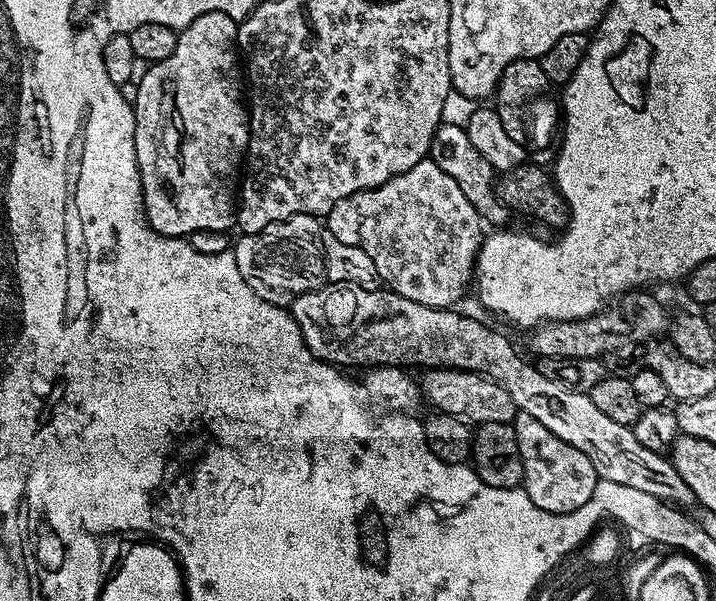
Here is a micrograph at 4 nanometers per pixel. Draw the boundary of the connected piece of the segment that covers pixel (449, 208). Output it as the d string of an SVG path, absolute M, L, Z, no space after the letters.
M431 158L418 162L418 166L410 166L410 170L390 178L382 186L367 188L342 198L326 213L326 231L334 234L338 242L346 242L346 246L358 246L366 250L381 281L391 291L402 294L402 298L410 298L410 302L431 308L451 309L459 305L456 303L463 298L464 290L473 283L476 255L486 235L485 229L480 227L482 221L478 210L470 206L458 182L439 169Z

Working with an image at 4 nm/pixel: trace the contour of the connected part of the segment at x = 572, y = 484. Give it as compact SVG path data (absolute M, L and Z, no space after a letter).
M517 415L514 421L518 438L518 454L522 458L524 471L524 493L538 506L554 514L566 514L578 510L578 506L586 506L590 502L590 494L594 494L594 486L598 479L594 470L594 462L582 454L582 450L574 450L562 438L550 434L538 418Z

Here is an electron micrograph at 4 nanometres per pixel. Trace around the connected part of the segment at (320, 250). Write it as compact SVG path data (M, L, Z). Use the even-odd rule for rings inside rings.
M294 214L266 226L260 232L241 235L241 240L234 244L238 274L246 278L246 286L250 286L258 298L268 300L271 304L283 305L303 292L313 292L326 280L324 234L325 229L317 217Z

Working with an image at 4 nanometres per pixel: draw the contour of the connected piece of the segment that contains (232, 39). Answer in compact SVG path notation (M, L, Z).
M207 12L198 18L194 18L194 22L190 22L184 28L179 29L174 52L165 60L157 60L149 63L147 67L145 67L148 69L145 70L144 77L141 78L140 85L136 88L136 100L134 96L134 111L136 113L136 133L134 134L134 142L136 143L136 160L140 164L140 190L143 193L144 219L148 221L148 225L151 226L154 231L163 236L179 236L181 238L187 238L187 236L194 234L198 230L218 230L219 232L228 232L236 223L236 209L238 204L234 197L238 192L238 169L241 167L242 157L248 150L248 104L246 103L246 88L242 83L242 68L238 63L238 45L236 42L237 27L237 21L230 19L225 12Z

